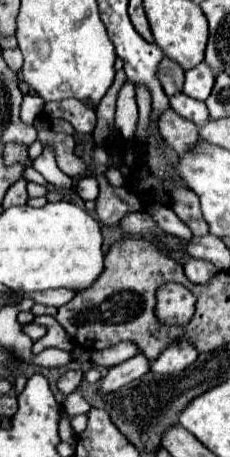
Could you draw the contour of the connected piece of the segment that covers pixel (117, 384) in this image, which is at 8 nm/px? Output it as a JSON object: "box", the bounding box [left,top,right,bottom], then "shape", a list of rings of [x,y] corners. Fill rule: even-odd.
{"box":[100,354,150,394],"shape":[[[136,354],[134,358],[118,364],[118,366],[112,366],[110,372],[102,378],[100,382],[100,394],[106,394],[106,392],[116,392],[118,388],[126,386],[128,382],[136,380],[138,376],[146,374],[148,372],[148,366],[150,362],[142,356],[142,354]]]}

